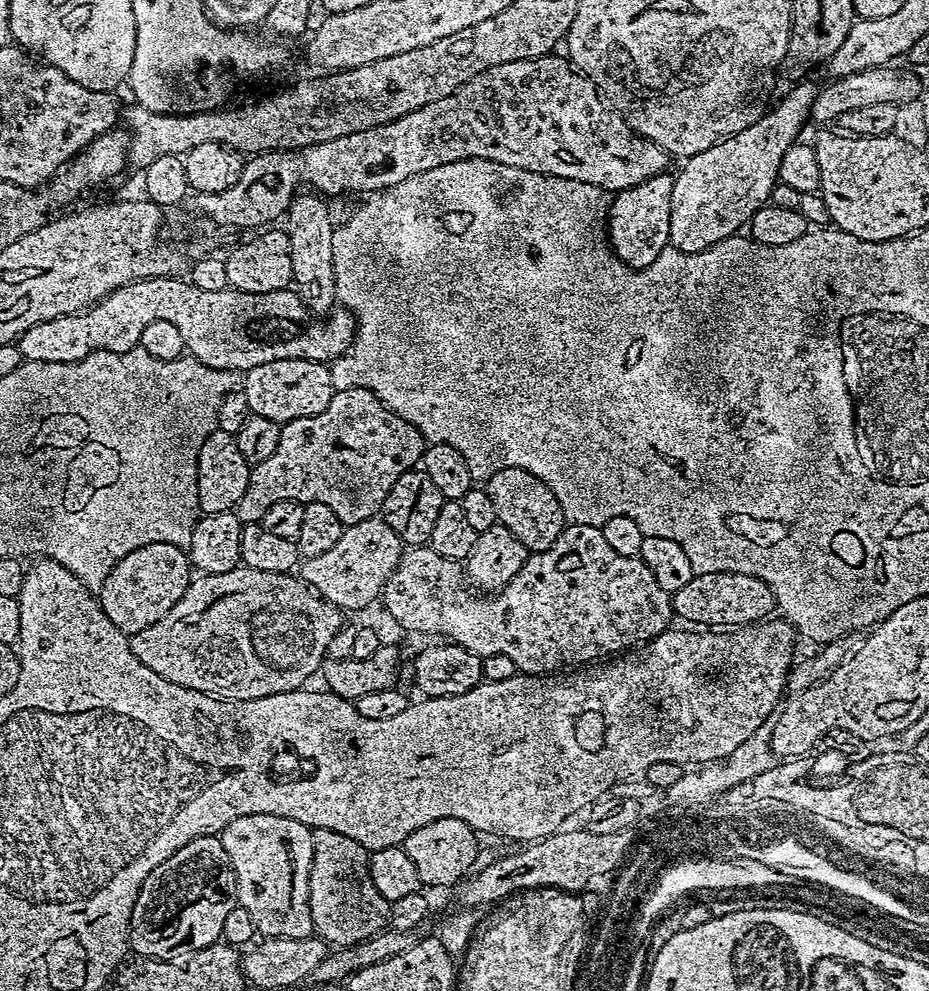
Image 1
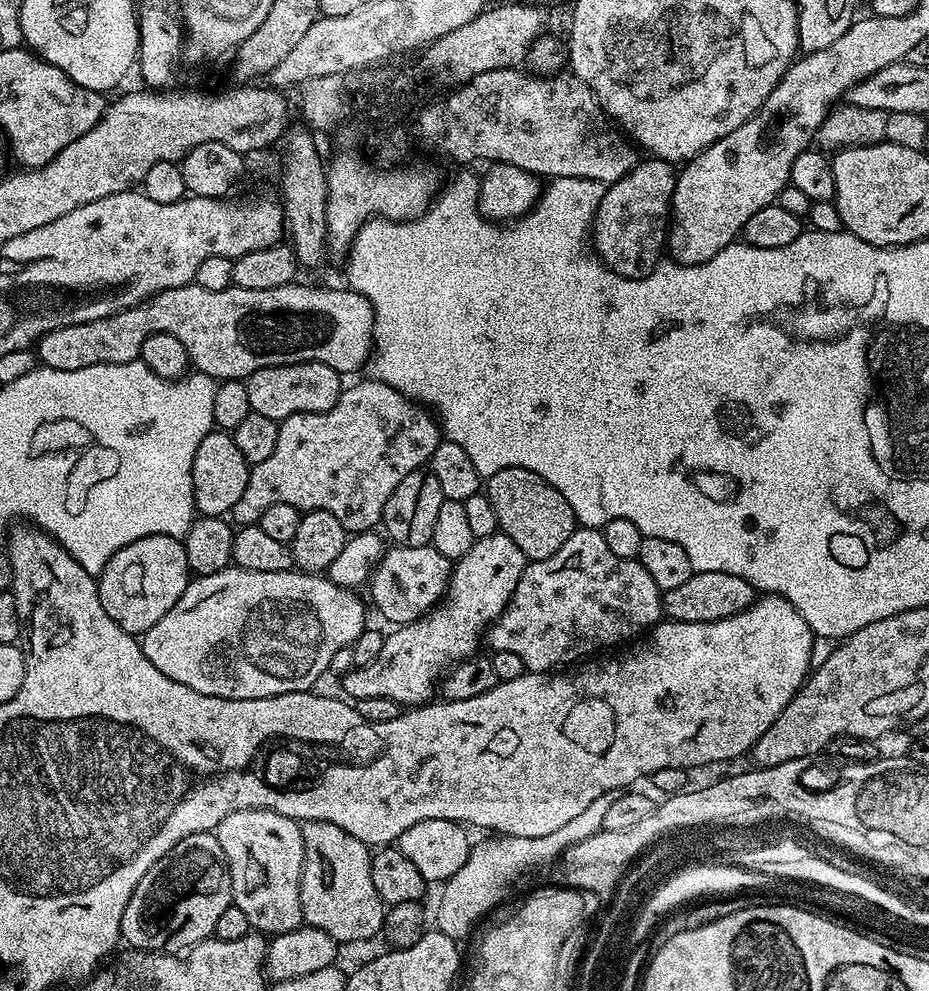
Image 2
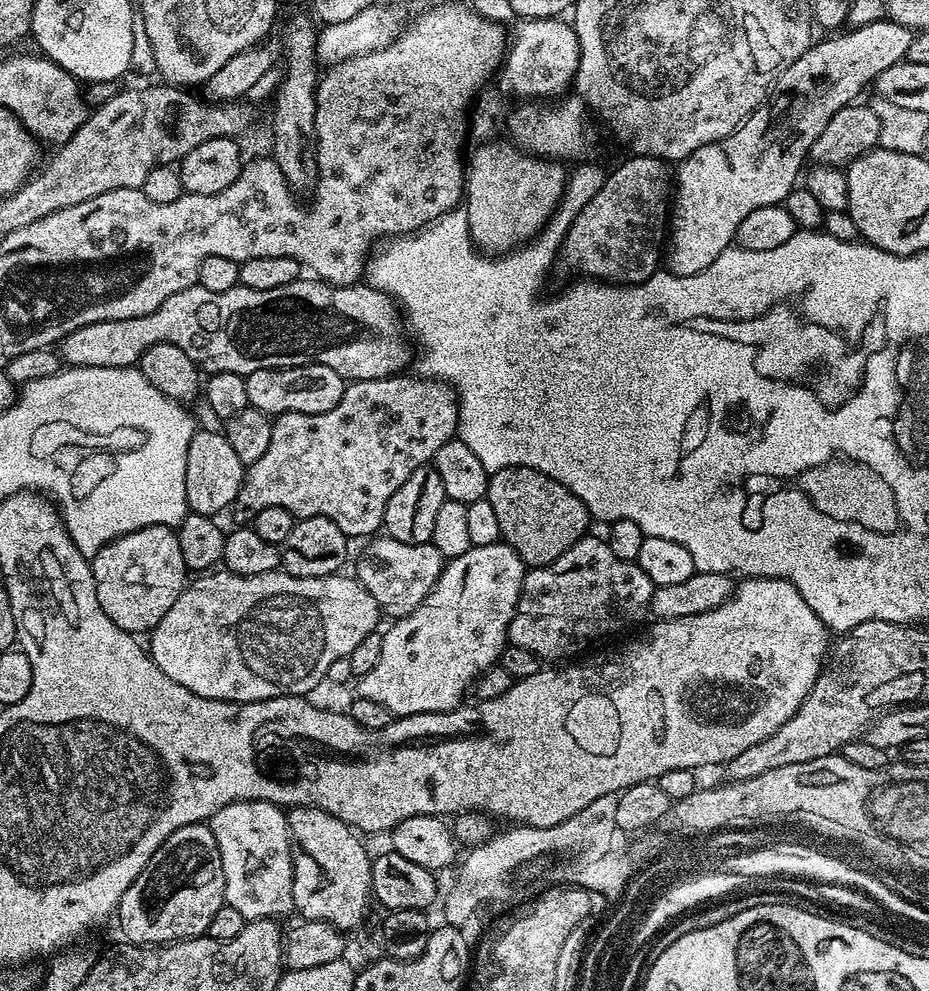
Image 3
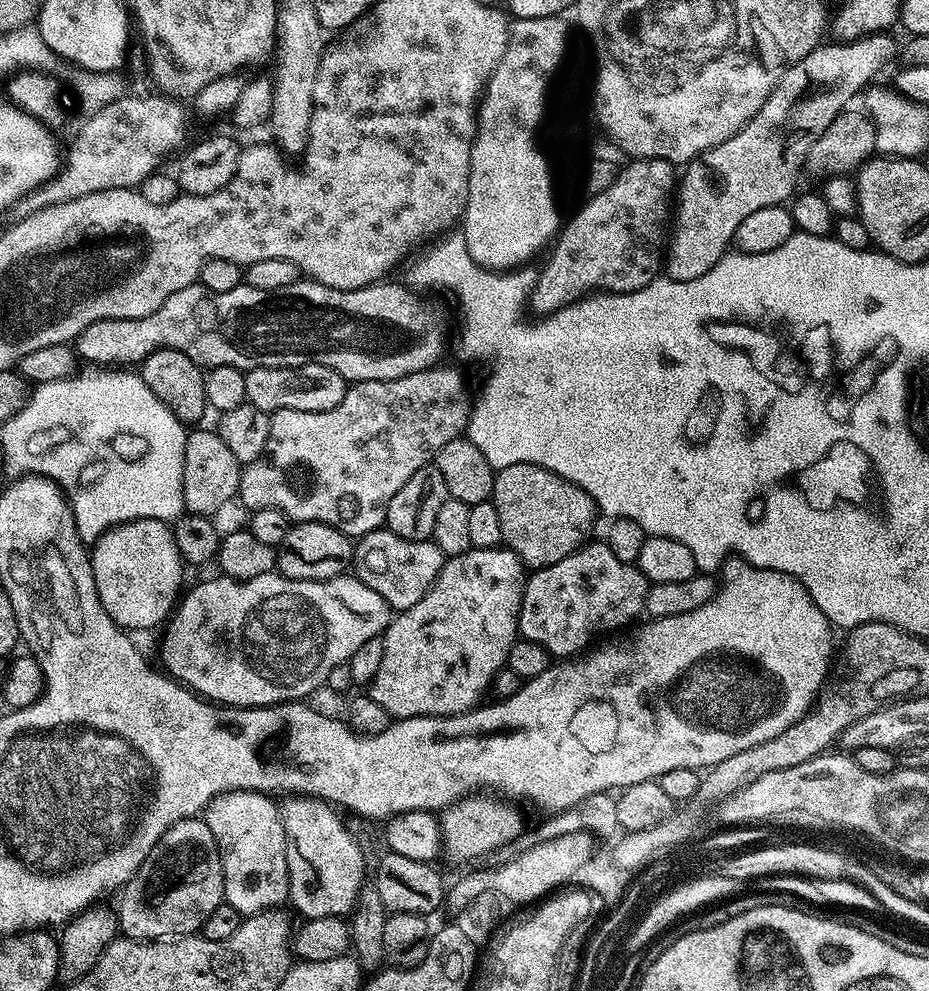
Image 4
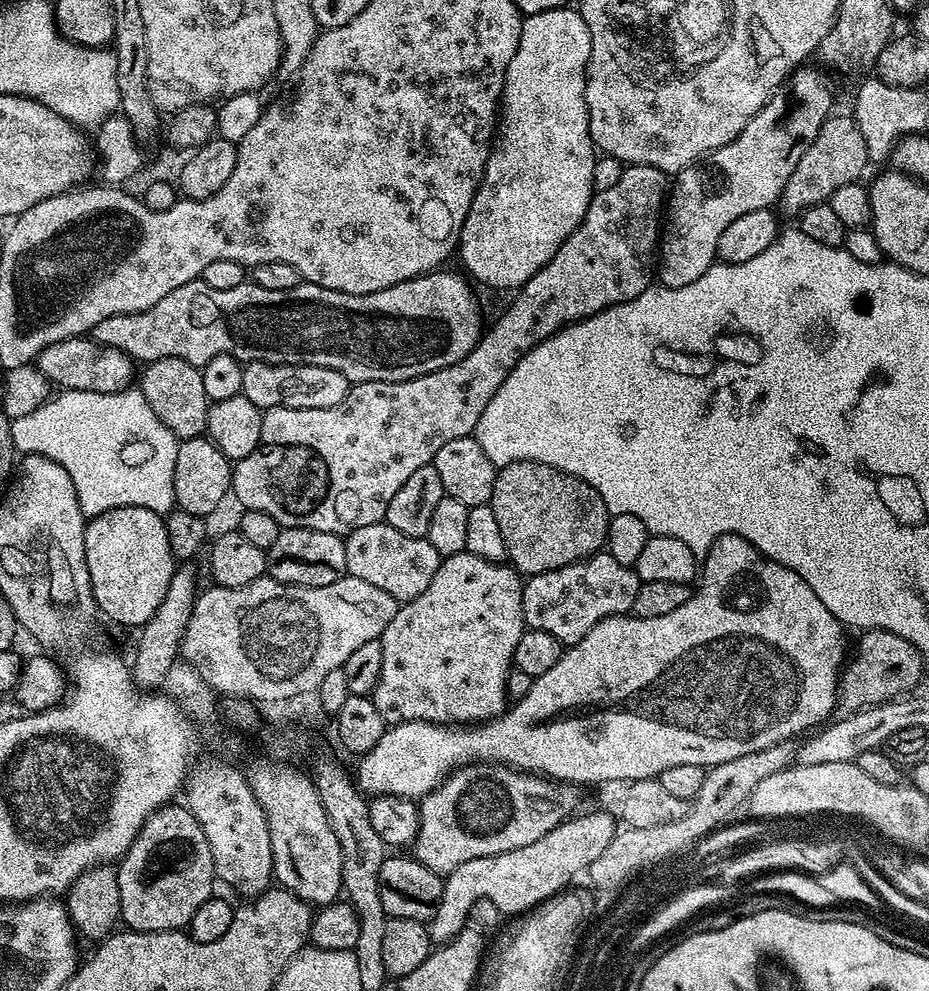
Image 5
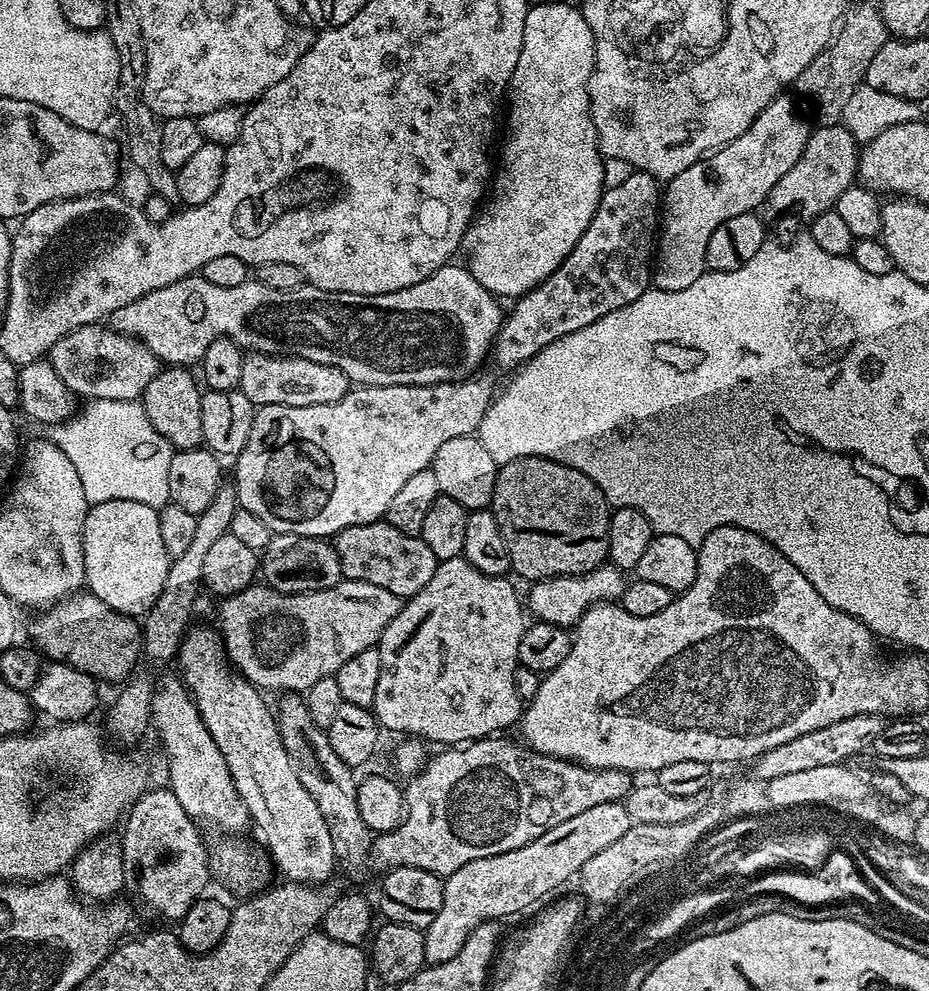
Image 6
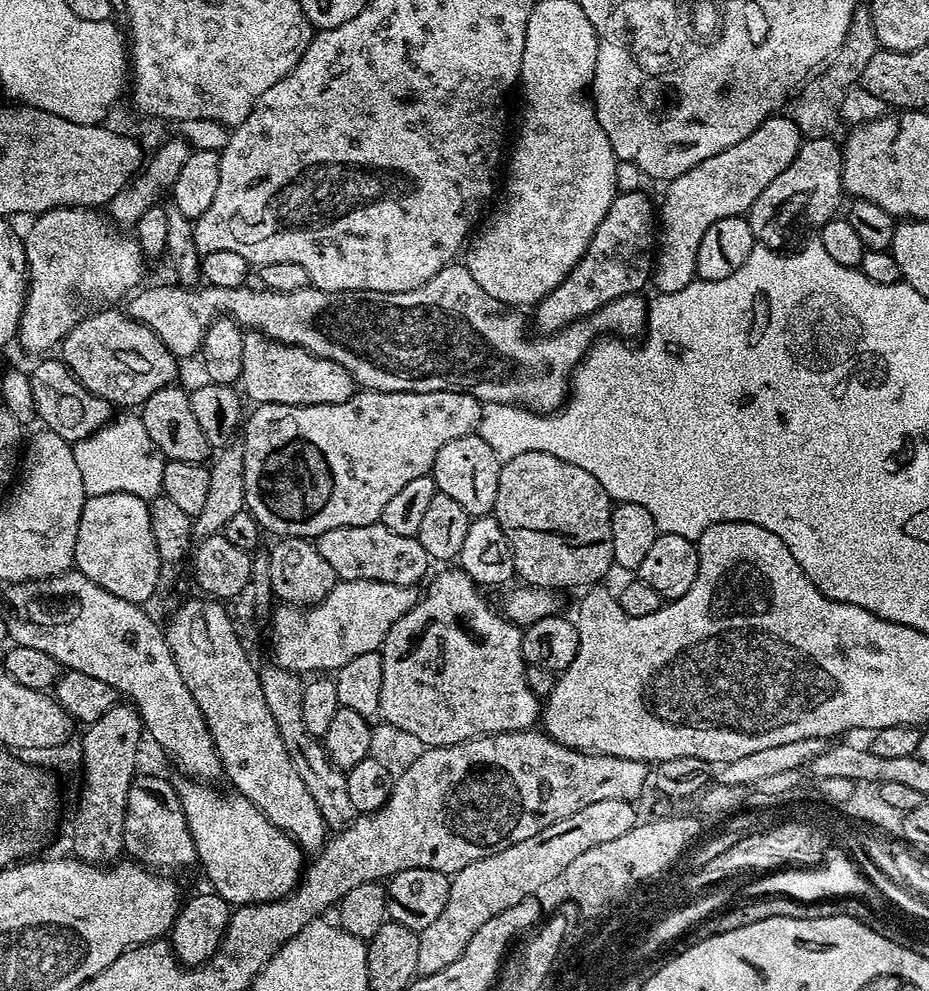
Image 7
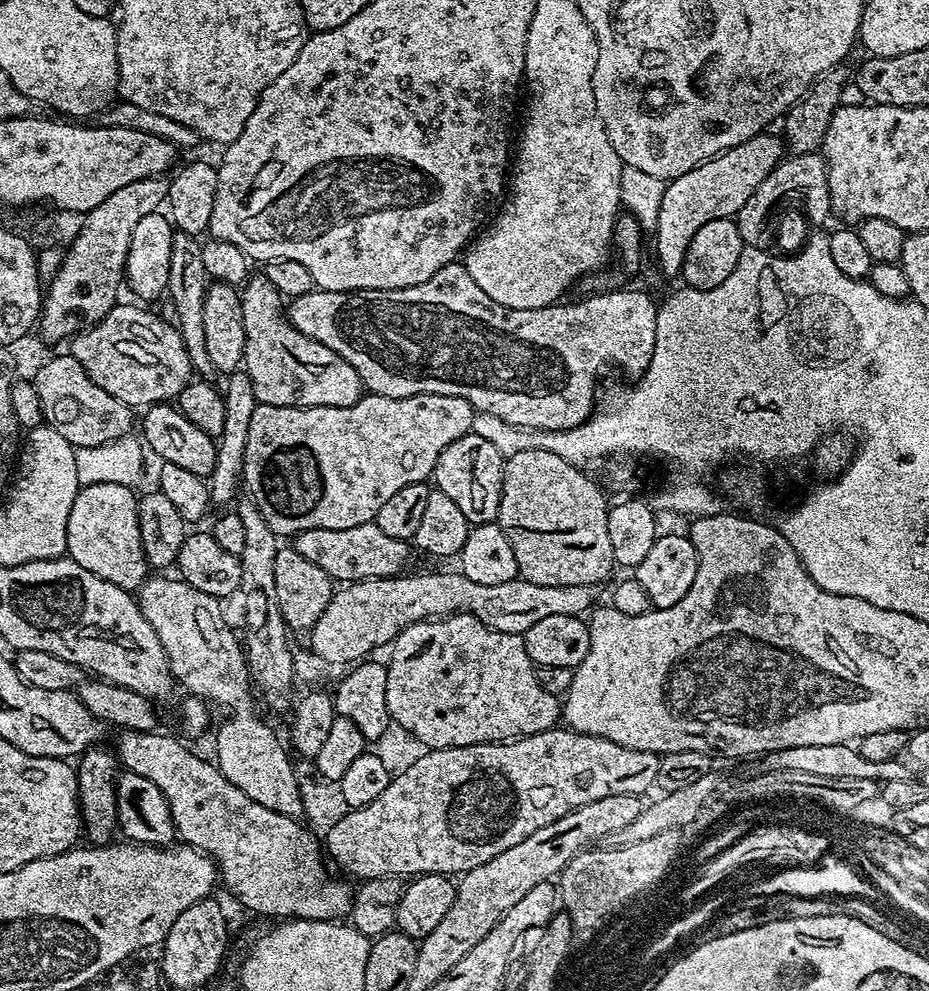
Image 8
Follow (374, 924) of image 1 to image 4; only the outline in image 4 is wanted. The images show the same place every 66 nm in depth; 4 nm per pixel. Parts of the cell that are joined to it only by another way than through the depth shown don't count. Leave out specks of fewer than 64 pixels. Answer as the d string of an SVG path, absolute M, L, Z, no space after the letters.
M292 794L279 801L278 809L286 837L284 846L290 904L301 912L301 917L310 920L347 917L356 907L356 897L363 883L364 858L356 845L357 837L348 833L345 821L340 821L337 809L326 800Z

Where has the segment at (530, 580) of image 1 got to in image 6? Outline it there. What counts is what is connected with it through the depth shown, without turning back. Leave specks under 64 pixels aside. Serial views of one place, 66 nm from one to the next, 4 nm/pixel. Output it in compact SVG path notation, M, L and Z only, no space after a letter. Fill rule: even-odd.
M387 522L343 528L336 533L334 543L344 579L370 582L401 598L418 594L430 582L438 563L434 550L419 535L398 530ZM605 562L599 568L590 570L581 576L551 576L545 580L537 580L526 592L526 608L532 612L541 624L553 624L559 628L571 629L580 623L580 619L586 610L590 610L596 604L607 604L619 601L624 593L626 576L621 569L612 567Z

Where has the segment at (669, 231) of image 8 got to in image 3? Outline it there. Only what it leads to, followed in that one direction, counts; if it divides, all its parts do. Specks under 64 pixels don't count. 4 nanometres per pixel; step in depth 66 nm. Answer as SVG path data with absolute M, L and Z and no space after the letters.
M883 18L870 25L829 35L832 37L821 44L820 41L813 43L802 58L794 61L776 79L767 100L747 116L731 136L702 146L679 161L680 173L677 171L674 176L674 207L670 212L670 243L666 248L667 271L675 276L704 272L718 254L733 247L738 226L742 226L742 221L754 214L754 210L762 210L762 206L783 205L784 199L797 187L799 180L796 179L799 176L801 179L806 168L804 159L809 159L814 142L818 142L818 134L826 130L830 118L853 103L859 97L856 95L867 84L869 87L875 82L882 70L890 70L890 66L901 63L907 57L913 35L913 29Z

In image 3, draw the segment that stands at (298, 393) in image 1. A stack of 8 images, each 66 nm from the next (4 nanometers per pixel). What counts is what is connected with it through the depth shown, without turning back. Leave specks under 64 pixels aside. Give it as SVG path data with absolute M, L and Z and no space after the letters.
M321 364L254 370L244 377L244 382L249 405L264 412L269 418L278 417L284 412L322 414L326 410L334 410L346 387L346 381L339 374L330 370L330 366Z

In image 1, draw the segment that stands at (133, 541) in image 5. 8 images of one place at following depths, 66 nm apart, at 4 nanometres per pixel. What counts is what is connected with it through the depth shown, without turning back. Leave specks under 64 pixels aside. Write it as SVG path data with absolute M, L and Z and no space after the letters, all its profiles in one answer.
M154 542L150 546L142 546L128 554L118 562L118 566L110 572L110 578L98 589L98 599L106 618L118 626L129 637L138 634L138 630L146 630L146 626L154 626L158 618L166 618L174 604L182 594L186 594L190 583L190 561L187 551L178 546L170 546L166 542Z

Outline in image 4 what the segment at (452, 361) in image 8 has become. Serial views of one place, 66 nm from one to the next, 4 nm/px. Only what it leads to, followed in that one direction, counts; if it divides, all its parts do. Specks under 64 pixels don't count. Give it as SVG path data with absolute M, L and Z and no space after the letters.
M304 278L282 290L254 290L248 284L241 282L234 290L226 290L226 294L218 294L206 290L197 282L186 286L186 290L178 290L178 294L170 294L170 298L166 298L166 302L162 302L162 306L158 306L158 310L154 310L154 314L146 314L146 318L99 320L94 322L94 326L86 326L86 330L82 330L82 334L77 336L74 341L74 350L83 361L86 359L94 364L102 364L98 366L139 366L146 357L154 354L156 349L173 348L182 354L186 354L186 358L190 358L204 370L210 368L239 368L241 370L250 368L298 368L302 364L321 364L322 366L330 366L330 370L342 374L342 378L346 382L393 380L394 378L402 378L406 374L421 372L437 363L436 343L444 336L444 312L434 301L423 300L418 293L411 292L410 289L403 288L400 284L388 283L367 284L364 288L358 290L334 290Z

